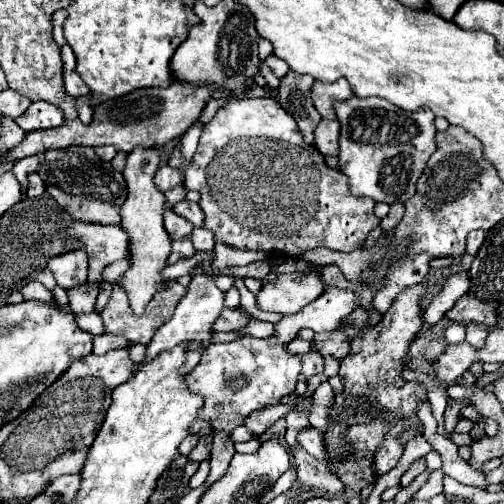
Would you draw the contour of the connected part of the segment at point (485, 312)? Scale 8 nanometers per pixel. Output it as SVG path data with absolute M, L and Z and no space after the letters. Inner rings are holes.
M468 293L456 301L456 305L446 313L456 323L482 323L486 327L496 325L496 305L480 301L474 293Z

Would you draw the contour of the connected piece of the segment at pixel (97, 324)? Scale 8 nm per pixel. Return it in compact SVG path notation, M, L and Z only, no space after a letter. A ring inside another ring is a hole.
M96 312L77 314L76 322L81 329L90 332L93 335L99 335L105 332L102 319Z

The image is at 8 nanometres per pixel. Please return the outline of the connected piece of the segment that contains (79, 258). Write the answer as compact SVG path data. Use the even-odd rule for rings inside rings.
M78 249L52 257L48 269L54 273L54 279L60 287L64 289L80 287L84 281L88 281L88 255L84 255L82 249Z

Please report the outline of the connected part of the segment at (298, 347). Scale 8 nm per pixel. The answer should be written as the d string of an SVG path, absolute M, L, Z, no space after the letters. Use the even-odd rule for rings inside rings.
M296 337L296 339L292 339L288 343L288 351L290 353L308 353L310 349L312 349L312 343L306 341L306 339L300 339L300 337Z

